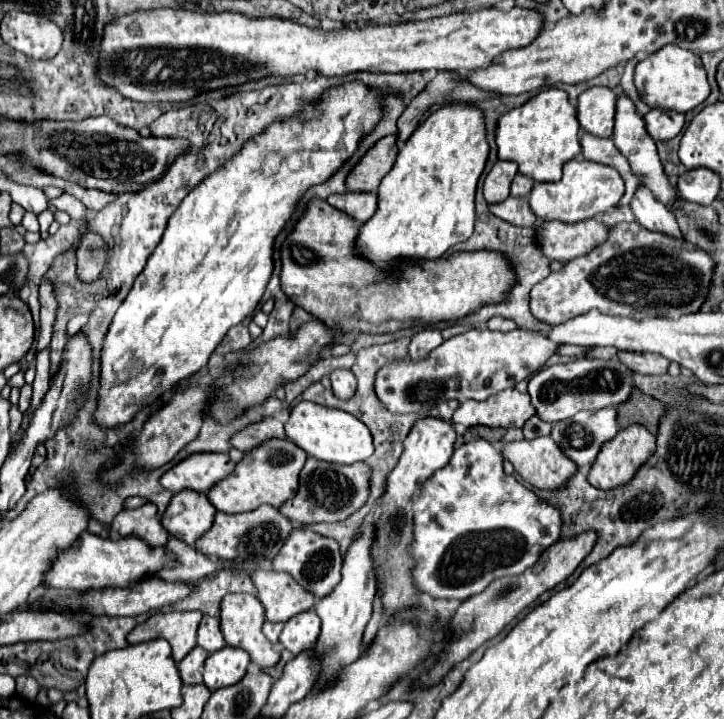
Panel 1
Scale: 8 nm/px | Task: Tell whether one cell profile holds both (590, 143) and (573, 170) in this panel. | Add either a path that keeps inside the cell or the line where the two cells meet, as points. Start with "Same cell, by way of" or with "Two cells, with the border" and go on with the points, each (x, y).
Two cells, with the border (582, 157), (586, 160), (599, 162), (600, 164), (615, 168), (620, 173), (625, 184), (625, 192), (620, 203)

